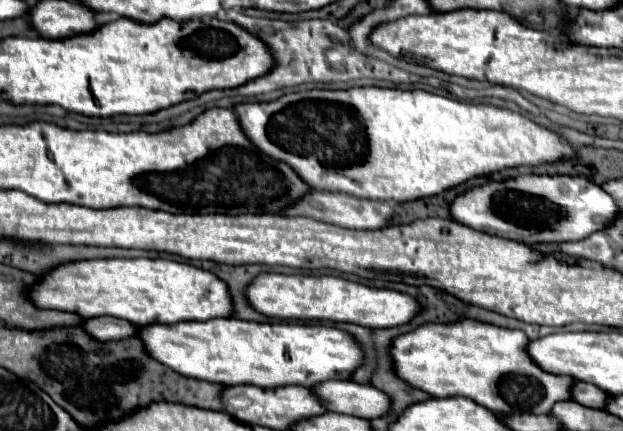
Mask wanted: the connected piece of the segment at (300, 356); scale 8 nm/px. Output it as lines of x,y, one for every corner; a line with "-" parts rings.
219,318
205,320
203,324
151,324
151,328
139,328
139,340
143,340
149,356
155,356
155,360
181,376
223,386
255,384
275,388
303,384
311,388
325,380
349,380
351,372
363,362
361,348
347,332
323,324
269,324

